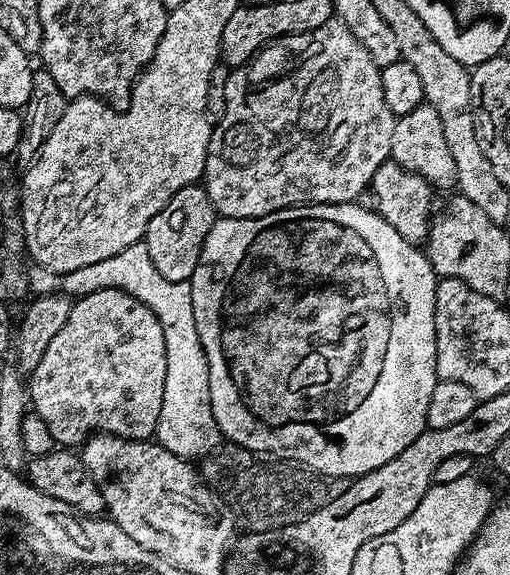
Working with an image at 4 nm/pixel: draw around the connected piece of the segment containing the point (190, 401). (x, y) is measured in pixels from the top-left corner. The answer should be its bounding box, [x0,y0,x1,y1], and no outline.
[57,241,220,460]

